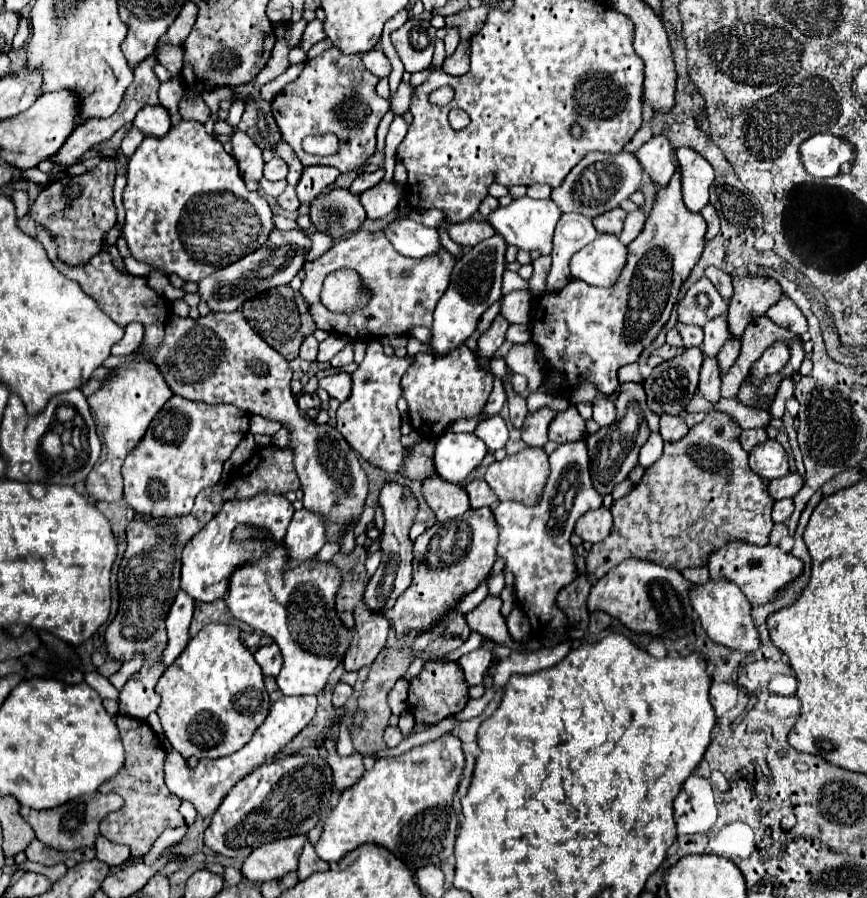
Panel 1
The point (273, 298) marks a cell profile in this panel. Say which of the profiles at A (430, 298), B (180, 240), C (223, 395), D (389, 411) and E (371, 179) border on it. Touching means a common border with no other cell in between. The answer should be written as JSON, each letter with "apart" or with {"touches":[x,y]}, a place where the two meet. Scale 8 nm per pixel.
{"A":{"touches":[308,308]},"B":"apart","C":{"touches":[262,337]},"D":"apart","E":"apart"}

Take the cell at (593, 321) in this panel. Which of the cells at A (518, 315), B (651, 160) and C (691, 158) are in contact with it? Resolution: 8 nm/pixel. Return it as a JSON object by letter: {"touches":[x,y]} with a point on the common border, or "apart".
{"A":{"touches":[533,310]},"B":{"touches":[669,180]},"C":{"touches":[682,193]}}

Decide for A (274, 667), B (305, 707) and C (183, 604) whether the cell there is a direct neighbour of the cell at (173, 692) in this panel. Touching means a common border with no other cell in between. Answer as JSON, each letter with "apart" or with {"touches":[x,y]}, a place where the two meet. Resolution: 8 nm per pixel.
{"A":{"touches":[257,664]},"B":{"touches":[240,747]},"C":{"touches":[179,654]}}

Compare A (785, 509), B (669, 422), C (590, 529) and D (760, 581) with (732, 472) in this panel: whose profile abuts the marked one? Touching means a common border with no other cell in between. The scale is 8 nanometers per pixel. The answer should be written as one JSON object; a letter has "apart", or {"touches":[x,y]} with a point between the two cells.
{"A":{"touches":[771,512]},"B":{"touches":[678,439]},"C":{"touches":[610,531]},"D":{"touches":[734,540]}}

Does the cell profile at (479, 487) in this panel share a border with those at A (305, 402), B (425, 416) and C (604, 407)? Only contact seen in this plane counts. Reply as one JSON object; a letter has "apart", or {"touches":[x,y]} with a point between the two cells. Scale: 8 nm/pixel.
{"A":"apart","B":"apart","C":"apart"}

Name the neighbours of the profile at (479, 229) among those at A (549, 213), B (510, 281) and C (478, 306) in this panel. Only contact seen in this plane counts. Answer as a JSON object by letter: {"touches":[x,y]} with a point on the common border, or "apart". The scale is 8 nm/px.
{"A":{"touches":[490,225]},"B":"apart","C":{"touches":[483,239]}}

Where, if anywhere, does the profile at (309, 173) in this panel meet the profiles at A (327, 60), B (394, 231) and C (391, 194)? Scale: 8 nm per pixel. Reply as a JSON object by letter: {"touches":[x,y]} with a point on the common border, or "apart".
{"A":{"touches":[325,165]},"B":"apart","C":"apart"}

